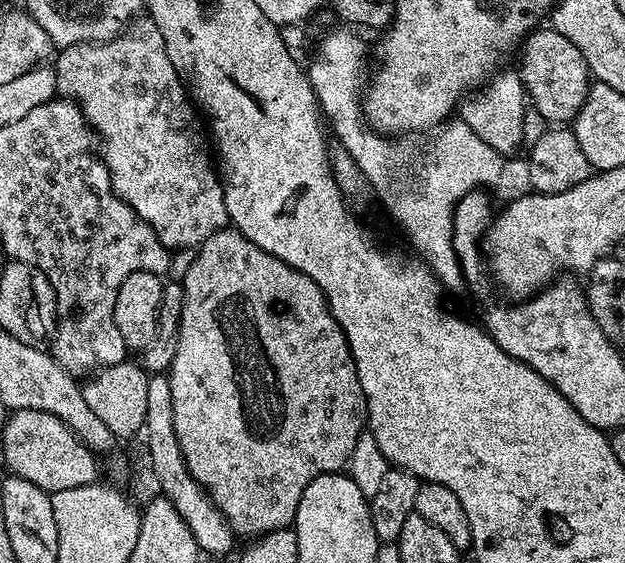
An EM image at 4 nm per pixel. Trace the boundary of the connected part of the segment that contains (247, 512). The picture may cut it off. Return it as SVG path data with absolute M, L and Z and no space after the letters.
M224 227L198 246L195 258L183 277L183 306L179 309L179 334L175 337L175 354L171 357L169 391L173 395L173 431L195 482L203 487L211 502L223 512L223 518L240 538L254 539L269 531L295 524L297 503L305 495L305 487L322 473L338 473L350 462L353 447L365 431L367 400L361 391L361 379L349 343L327 306L325 295L309 275L281 263L269 251L261 251L257 243L249 243L234 227Z

